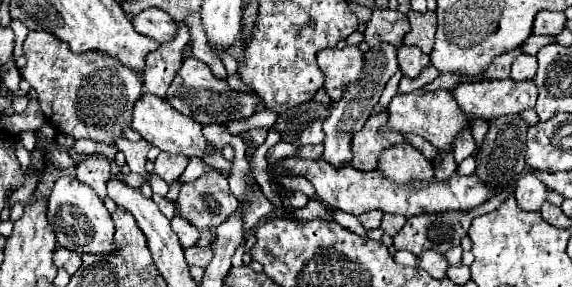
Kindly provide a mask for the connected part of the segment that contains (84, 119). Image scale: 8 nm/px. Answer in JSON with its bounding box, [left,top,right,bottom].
[20,32,142,146]

